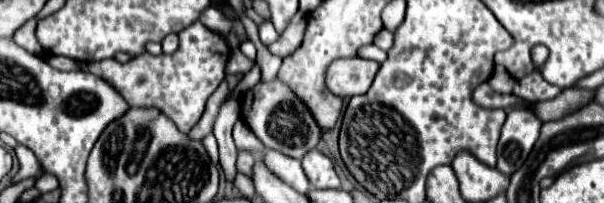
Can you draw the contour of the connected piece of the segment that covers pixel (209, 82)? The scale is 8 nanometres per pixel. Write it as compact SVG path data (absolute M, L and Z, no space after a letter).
M193 23L183 33L179 33L179 49L173 55L149 55L141 53L129 63L119 63L115 59L87 63L83 69L111 83L121 97L135 107L159 107L181 131L191 131L205 111L205 103L211 93L219 87L225 73L225 63L229 59L227 41L203 27Z

